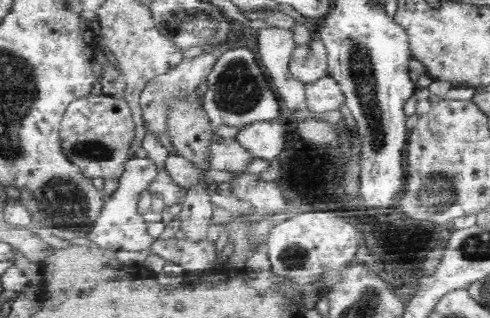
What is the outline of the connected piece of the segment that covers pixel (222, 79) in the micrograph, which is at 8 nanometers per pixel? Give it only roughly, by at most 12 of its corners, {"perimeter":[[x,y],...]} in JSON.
{"perimeter":[[246,47],[225,51],[203,105],[214,130],[281,115],[270,76]]}

